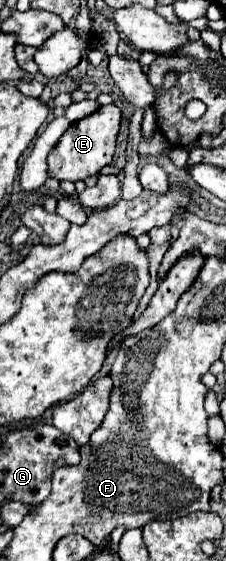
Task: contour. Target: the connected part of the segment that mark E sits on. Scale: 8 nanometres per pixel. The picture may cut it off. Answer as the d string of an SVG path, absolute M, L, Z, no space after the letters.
M108 104L108 106L100 106L90 116L72 122L70 128L58 140L58 144L48 154L48 176L56 180L78 182L78 180L86 180L92 174L98 174L104 166L108 166L116 150L120 118L122 118L120 108L116 104Z

